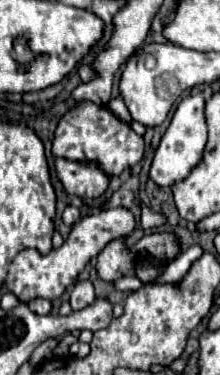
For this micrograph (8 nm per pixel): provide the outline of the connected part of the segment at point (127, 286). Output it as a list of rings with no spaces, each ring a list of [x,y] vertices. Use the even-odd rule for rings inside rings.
[[[125,276],[125,278],[121,278],[121,280],[115,282],[117,290],[129,290],[129,292],[139,290],[141,286],[143,286],[143,282],[139,278],[135,278],[135,276]]]

